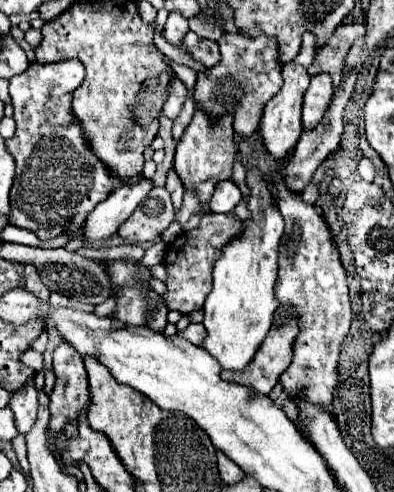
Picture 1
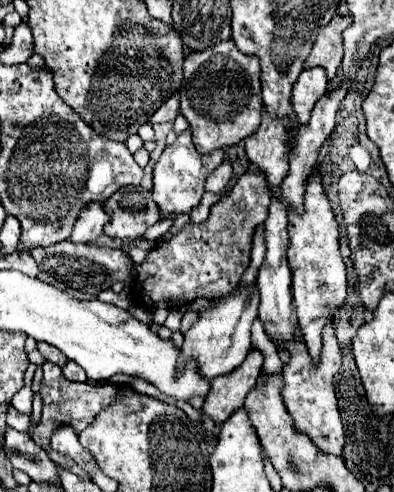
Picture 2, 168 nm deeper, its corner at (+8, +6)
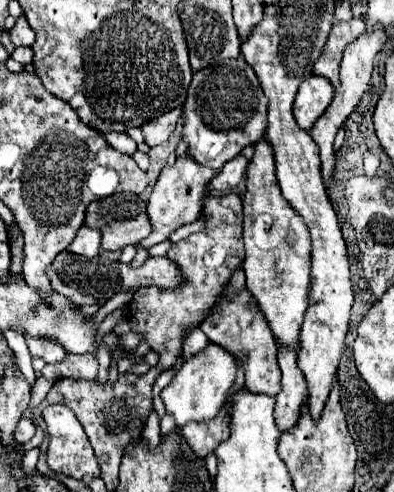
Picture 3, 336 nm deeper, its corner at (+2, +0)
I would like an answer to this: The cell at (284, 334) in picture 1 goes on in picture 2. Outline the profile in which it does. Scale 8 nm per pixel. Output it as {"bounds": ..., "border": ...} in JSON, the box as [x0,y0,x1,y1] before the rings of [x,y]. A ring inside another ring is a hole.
{"bounds":[204,350,264,424],"border":[[[250,350],[246,360],[234,368],[228,376],[216,376],[212,380],[210,396],[204,402],[204,412],[212,416],[216,424],[226,422],[238,408],[244,406],[246,394],[256,386],[264,364],[264,356],[260,350]]]}

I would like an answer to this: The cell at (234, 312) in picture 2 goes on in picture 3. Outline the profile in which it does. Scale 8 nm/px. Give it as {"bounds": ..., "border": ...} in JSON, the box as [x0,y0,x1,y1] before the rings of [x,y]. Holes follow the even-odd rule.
{"bounds":[160,342,236,428],"border":[[[208,342],[208,346],[200,354],[192,356],[188,362],[184,362],[184,366],[178,370],[176,378],[172,380],[172,384],[160,392],[160,398],[166,406],[166,412],[170,416],[174,416],[176,428],[184,428],[192,420],[194,422],[212,420],[224,406],[226,394],[232,388],[234,380],[236,380],[234,356],[230,356],[228,350]]]}

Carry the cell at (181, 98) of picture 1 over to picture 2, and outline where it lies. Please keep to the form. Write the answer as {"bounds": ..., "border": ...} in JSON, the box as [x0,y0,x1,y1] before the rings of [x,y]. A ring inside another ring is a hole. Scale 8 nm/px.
{"bounds":[148,95,179,124],"border":[[[173,95],[160,106],[160,110],[154,112],[154,116],[152,116],[148,122],[150,122],[150,124],[174,122],[179,114],[179,107],[179,97],[178,95]]]}

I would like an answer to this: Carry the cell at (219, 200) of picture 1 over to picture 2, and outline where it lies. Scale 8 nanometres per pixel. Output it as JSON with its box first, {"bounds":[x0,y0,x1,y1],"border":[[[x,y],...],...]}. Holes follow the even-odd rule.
{"bounds":[206,160,232,192],"border":[[[224,160],[210,176],[208,176],[208,180],[206,180],[206,192],[224,192],[226,190],[226,186],[228,186],[228,182],[230,182],[230,178],[232,178],[232,166],[230,166],[230,162],[228,160]]]}

